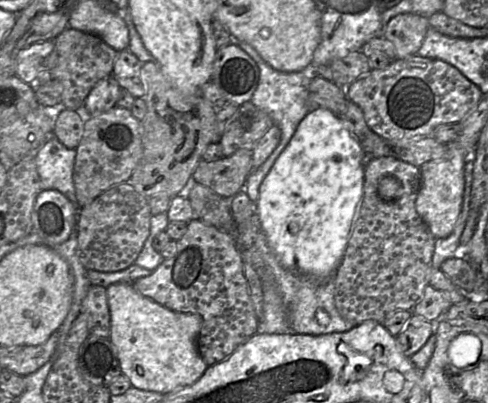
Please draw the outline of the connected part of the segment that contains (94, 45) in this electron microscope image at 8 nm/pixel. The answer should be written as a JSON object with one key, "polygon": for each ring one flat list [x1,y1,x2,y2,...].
{"polygon":[[66,28,55,39,56,60,50,70,52,78,59,80,63,86,61,104,64,108,81,111,91,89,101,79,112,74,117,51,107,45,100,37]]}

